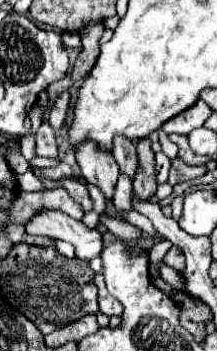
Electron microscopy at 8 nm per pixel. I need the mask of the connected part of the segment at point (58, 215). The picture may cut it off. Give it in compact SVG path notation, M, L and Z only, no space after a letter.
M41 210L27 224L27 234L39 234L55 240L65 240L75 246L77 258L91 260L101 254L103 238L97 230L89 230L83 222L73 220L61 210Z

